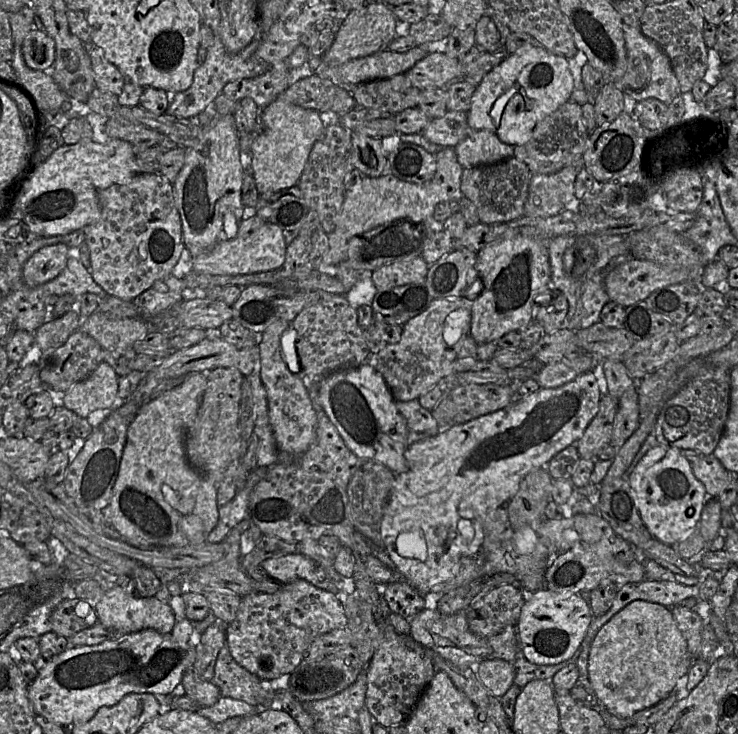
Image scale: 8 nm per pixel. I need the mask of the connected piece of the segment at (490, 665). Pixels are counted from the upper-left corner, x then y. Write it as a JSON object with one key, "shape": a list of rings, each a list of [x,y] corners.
{"shape":[[[488,659],[479,663],[476,675],[489,693],[500,698],[512,685],[515,669],[512,662]]]}

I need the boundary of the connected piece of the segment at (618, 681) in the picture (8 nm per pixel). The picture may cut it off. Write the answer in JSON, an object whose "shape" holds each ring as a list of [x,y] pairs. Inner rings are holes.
{"shape":[[[634,600],[609,619],[594,637],[588,658],[588,679],[601,706],[616,716],[629,717],[670,695],[693,661],[671,609]]]}

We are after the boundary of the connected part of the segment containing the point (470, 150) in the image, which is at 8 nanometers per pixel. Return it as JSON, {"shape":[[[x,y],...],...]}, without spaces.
{"shape":[[[470,130],[455,147],[460,165],[465,168],[486,166],[514,156],[514,147],[505,144],[492,132]]]}

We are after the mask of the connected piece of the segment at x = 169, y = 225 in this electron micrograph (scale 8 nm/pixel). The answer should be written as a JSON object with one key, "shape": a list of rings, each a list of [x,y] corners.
{"shape":[[[159,173],[136,174],[125,183],[112,184],[99,194],[99,218],[85,228],[85,242],[90,251],[91,275],[94,281],[108,294],[122,300],[134,300],[143,292],[153,287],[155,282],[169,277],[184,251],[184,239],[180,214],[175,204],[173,183]]]}

